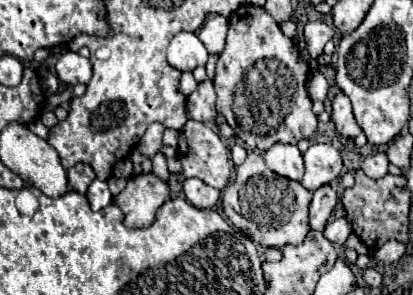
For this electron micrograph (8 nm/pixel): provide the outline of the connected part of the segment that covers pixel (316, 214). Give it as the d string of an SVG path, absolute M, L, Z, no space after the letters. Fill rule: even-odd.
M330 184L314 190L314 198L310 202L310 228L322 230L328 224L328 218L338 202L338 196Z

